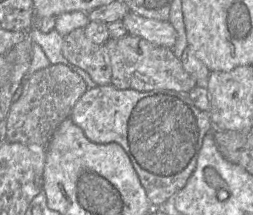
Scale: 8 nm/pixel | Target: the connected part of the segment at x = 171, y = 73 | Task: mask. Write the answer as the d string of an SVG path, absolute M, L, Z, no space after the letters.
M126 34L120 38L109 38L104 49L111 67L110 84L117 89L133 89L140 92L173 90L188 93L196 86L195 80L183 69L180 59L171 49Z

